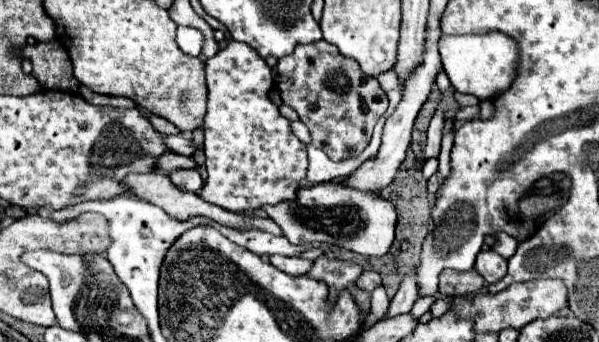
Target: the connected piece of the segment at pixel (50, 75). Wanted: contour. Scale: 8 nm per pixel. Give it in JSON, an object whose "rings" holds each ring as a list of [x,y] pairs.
{"rings":[[[58,42],[24,46],[20,54],[22,58],[32,60],[32,76],[40,82],[42,88],[66,92],[78,90],[78,80],[72,76],[72,62]]]}

